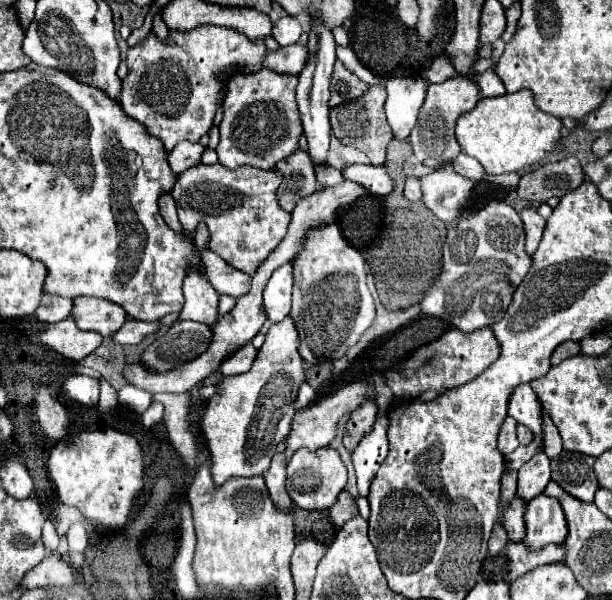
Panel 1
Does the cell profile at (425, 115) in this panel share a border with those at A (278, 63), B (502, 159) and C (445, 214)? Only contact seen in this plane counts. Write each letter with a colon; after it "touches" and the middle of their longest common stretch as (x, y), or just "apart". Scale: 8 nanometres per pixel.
A: apart
B: touches (456, 124)
C: touches (440, 166)

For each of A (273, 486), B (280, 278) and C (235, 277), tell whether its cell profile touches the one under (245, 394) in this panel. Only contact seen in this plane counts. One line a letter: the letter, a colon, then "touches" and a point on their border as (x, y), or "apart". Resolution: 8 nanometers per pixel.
A: touches (270, 461)
B: touches (281, 319)
C: apart

